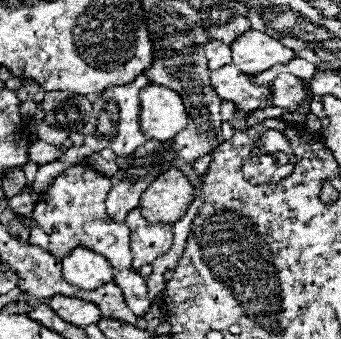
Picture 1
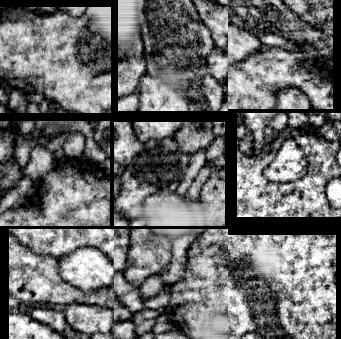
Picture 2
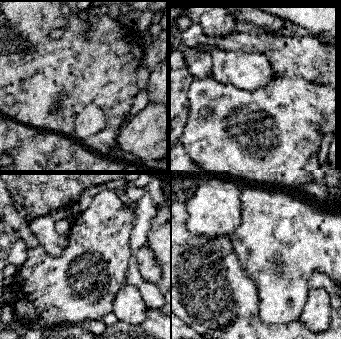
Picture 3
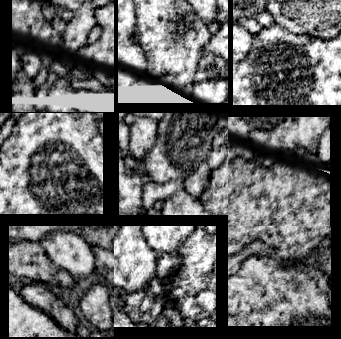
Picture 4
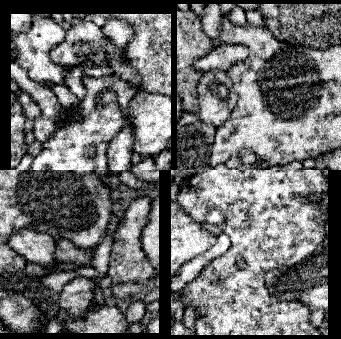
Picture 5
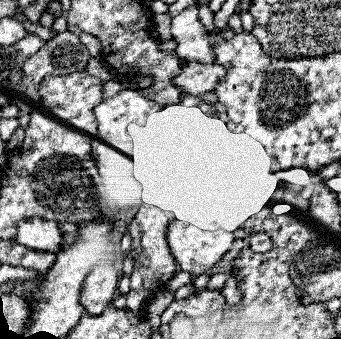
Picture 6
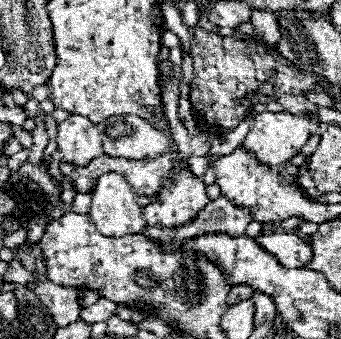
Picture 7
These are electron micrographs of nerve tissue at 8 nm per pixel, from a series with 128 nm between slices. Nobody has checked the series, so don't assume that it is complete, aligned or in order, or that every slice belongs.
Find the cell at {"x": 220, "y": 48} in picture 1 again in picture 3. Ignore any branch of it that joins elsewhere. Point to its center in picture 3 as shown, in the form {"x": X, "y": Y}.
{"x": 148, "y": 269}

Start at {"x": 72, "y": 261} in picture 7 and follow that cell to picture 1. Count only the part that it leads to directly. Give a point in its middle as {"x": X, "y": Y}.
{"x": 73, "y": 213}

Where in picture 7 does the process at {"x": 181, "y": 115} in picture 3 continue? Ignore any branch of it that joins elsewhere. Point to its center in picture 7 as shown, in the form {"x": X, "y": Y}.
{"x": 269, "y": 195}

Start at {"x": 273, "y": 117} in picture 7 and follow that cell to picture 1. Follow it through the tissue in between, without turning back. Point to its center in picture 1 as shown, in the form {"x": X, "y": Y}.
{"x": 169, "y": 198}

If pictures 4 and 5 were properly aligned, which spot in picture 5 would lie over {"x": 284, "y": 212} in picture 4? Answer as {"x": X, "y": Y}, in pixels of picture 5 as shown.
{"x": 277, "y": 212}

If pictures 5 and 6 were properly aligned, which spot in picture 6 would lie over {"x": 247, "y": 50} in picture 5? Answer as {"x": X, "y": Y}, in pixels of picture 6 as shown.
{"x": 242, "y": 60}

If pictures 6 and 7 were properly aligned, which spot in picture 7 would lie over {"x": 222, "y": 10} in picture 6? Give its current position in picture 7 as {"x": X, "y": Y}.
{"x": 10, "y": 114}

